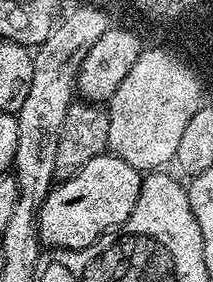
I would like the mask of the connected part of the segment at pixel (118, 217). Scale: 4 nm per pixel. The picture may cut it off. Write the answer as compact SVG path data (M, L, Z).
M111 154L95 156L93 160L86 162L86 166L82 166L82 170L78 170L78 174L74 174L68 180L59 181L49 192L46 202L40 207L38 217L41 245L48 248L85 248L105 234L119 229L136 208L140 197L141 179L142 173L134 166L130 166L130 162L122 162L122 158Z

